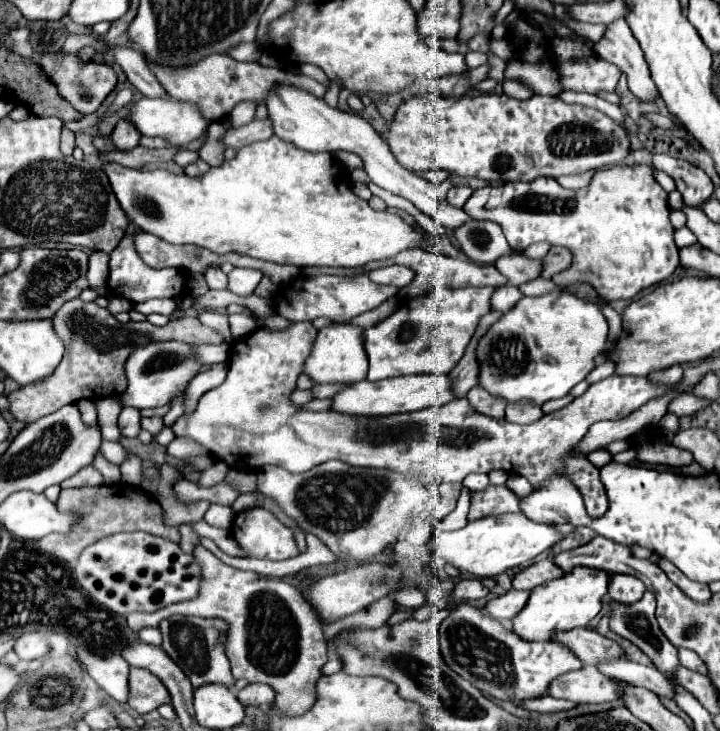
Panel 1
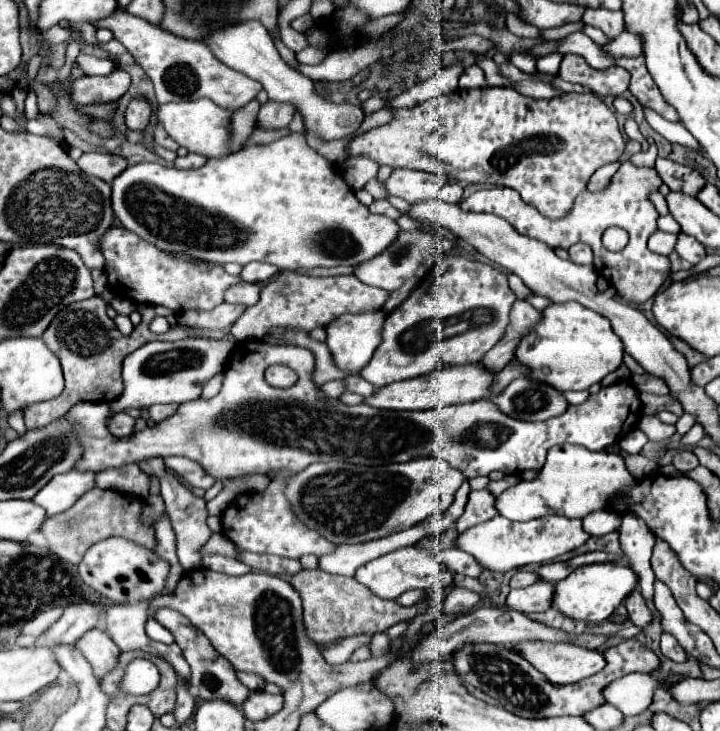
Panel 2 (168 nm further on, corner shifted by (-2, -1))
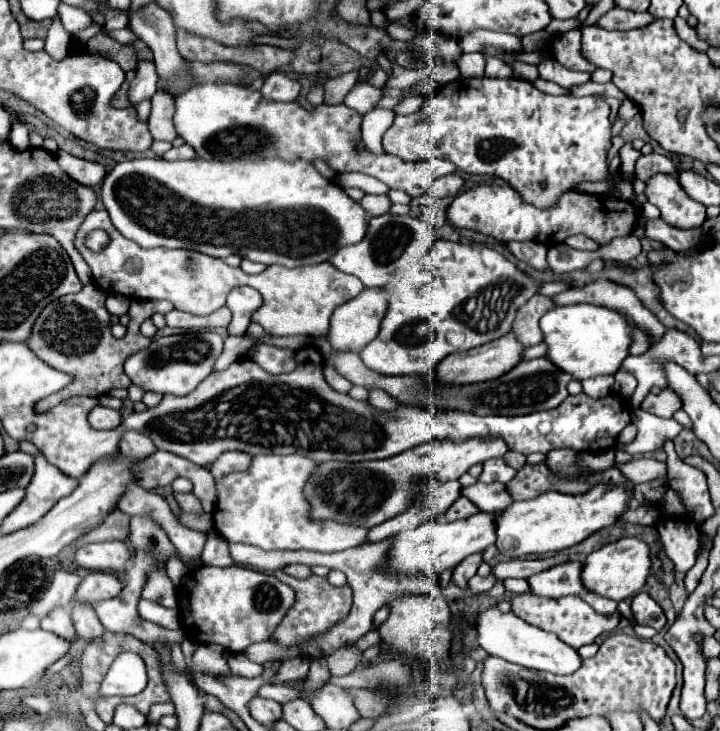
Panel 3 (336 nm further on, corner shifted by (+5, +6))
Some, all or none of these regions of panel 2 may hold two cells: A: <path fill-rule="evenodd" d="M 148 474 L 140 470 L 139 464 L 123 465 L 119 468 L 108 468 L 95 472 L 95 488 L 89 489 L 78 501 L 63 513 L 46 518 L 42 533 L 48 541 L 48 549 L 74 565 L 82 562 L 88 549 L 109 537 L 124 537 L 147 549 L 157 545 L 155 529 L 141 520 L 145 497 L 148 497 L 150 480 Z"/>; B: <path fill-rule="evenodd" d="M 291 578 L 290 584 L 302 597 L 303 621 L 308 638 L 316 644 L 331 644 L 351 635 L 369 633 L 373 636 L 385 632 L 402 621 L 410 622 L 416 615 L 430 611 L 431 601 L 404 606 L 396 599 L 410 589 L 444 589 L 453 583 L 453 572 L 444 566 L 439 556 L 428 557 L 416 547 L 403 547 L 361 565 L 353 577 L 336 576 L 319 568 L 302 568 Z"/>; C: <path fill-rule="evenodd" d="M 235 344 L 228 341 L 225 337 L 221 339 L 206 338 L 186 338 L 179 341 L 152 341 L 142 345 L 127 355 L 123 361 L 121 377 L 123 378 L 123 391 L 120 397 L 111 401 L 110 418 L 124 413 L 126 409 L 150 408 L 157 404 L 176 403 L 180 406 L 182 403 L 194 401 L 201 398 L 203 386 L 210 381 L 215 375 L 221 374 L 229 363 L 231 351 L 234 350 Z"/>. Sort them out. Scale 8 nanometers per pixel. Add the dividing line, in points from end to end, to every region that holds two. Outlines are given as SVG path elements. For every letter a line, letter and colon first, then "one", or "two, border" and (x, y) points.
A: two, border (95, 487), (125, 491), (136, 494), (143, 499)
B: two, border (352, 578), (363, 584), (377, 596), (395, 600)
C: one

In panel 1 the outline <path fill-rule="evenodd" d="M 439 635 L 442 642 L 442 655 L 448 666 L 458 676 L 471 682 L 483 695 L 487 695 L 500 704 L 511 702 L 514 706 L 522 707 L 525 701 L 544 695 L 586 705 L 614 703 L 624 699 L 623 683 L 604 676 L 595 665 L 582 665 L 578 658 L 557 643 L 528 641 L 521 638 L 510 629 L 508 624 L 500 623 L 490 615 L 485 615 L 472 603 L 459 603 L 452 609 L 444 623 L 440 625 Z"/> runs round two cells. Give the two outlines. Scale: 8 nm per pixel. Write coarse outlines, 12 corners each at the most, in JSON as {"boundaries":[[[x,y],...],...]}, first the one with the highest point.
{"boundaries":[[[459,603],[440,625],[448,666],[522,707],[582,668]],[[595,665],[550,683],[547,695],[586,705],[623,701],[623,683]]]}

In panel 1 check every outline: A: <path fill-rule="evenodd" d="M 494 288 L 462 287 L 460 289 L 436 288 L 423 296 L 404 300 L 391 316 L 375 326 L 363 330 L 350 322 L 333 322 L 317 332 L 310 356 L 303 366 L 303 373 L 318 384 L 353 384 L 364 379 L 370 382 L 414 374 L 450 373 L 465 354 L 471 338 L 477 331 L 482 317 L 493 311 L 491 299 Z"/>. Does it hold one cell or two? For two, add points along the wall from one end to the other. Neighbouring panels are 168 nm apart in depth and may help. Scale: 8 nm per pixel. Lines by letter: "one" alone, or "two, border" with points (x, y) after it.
A: two, border (364, 330), (363, 344), (368, 359), (367, 378)

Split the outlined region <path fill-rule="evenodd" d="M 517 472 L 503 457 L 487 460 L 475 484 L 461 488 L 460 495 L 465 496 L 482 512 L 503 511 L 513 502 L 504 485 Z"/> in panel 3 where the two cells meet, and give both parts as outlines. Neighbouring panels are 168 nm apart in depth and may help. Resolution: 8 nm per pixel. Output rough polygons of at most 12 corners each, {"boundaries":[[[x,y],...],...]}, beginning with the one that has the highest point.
{"boundaries":[[[503,457],[484,462],[478,479],[505,485],[518,470]],[[479,479],[461,488],[482,512],[503,511],[513,502],[501,482]]]}

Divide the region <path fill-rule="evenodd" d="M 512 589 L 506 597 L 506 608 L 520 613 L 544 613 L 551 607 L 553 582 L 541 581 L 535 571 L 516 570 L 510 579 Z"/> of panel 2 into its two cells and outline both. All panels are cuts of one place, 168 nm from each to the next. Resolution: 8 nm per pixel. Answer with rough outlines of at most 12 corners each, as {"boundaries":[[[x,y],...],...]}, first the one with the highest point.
{"boundaries":[[[515,571],[509,581],[511,589],[535,585],[541,578],[537,572]],[[553,582],[512,589],[506,608],[544,613],[551,607]]]}

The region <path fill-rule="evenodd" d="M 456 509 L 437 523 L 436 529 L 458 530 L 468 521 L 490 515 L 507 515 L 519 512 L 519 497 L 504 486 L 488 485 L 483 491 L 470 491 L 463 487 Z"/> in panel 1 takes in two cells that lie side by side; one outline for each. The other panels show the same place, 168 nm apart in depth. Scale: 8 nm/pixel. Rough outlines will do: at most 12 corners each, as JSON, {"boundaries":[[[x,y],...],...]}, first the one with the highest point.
{"boundaries":[[[504,486],[471,491],[467,520],[519,512]],[[463,487],[456,509],[436,529],[458,530],[469,520],[471,491]]]}

